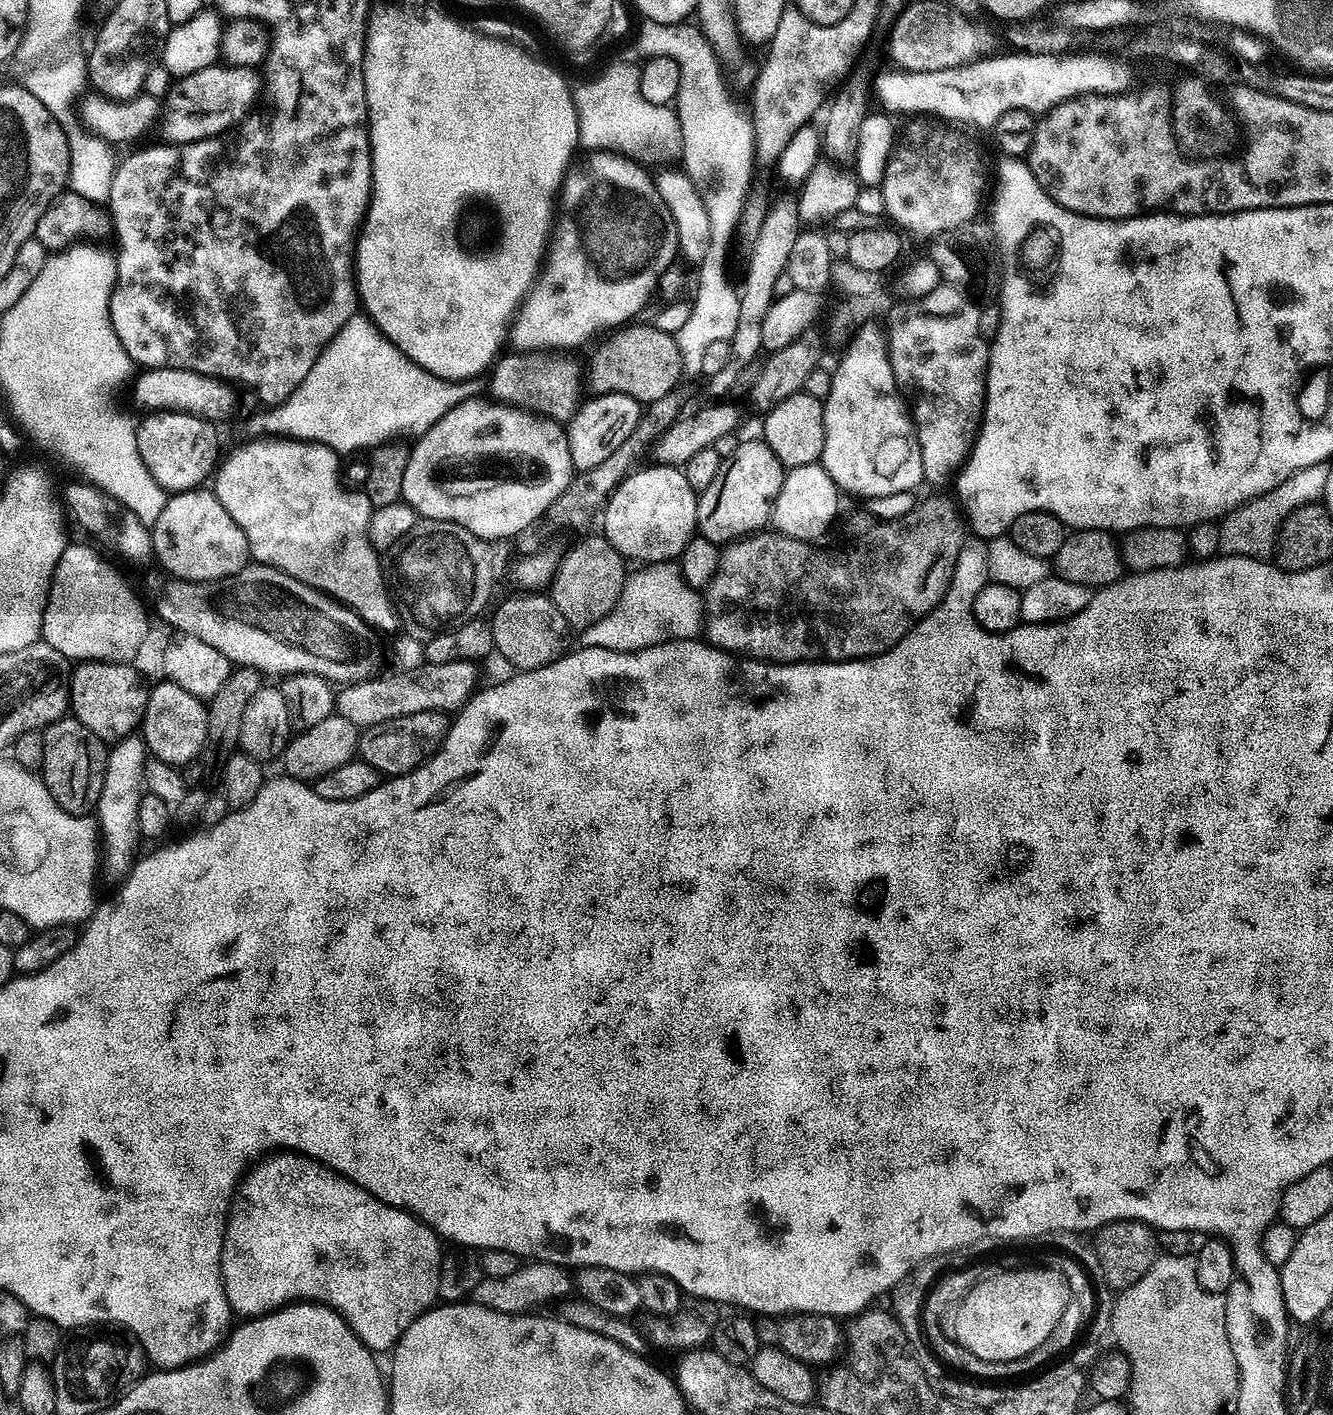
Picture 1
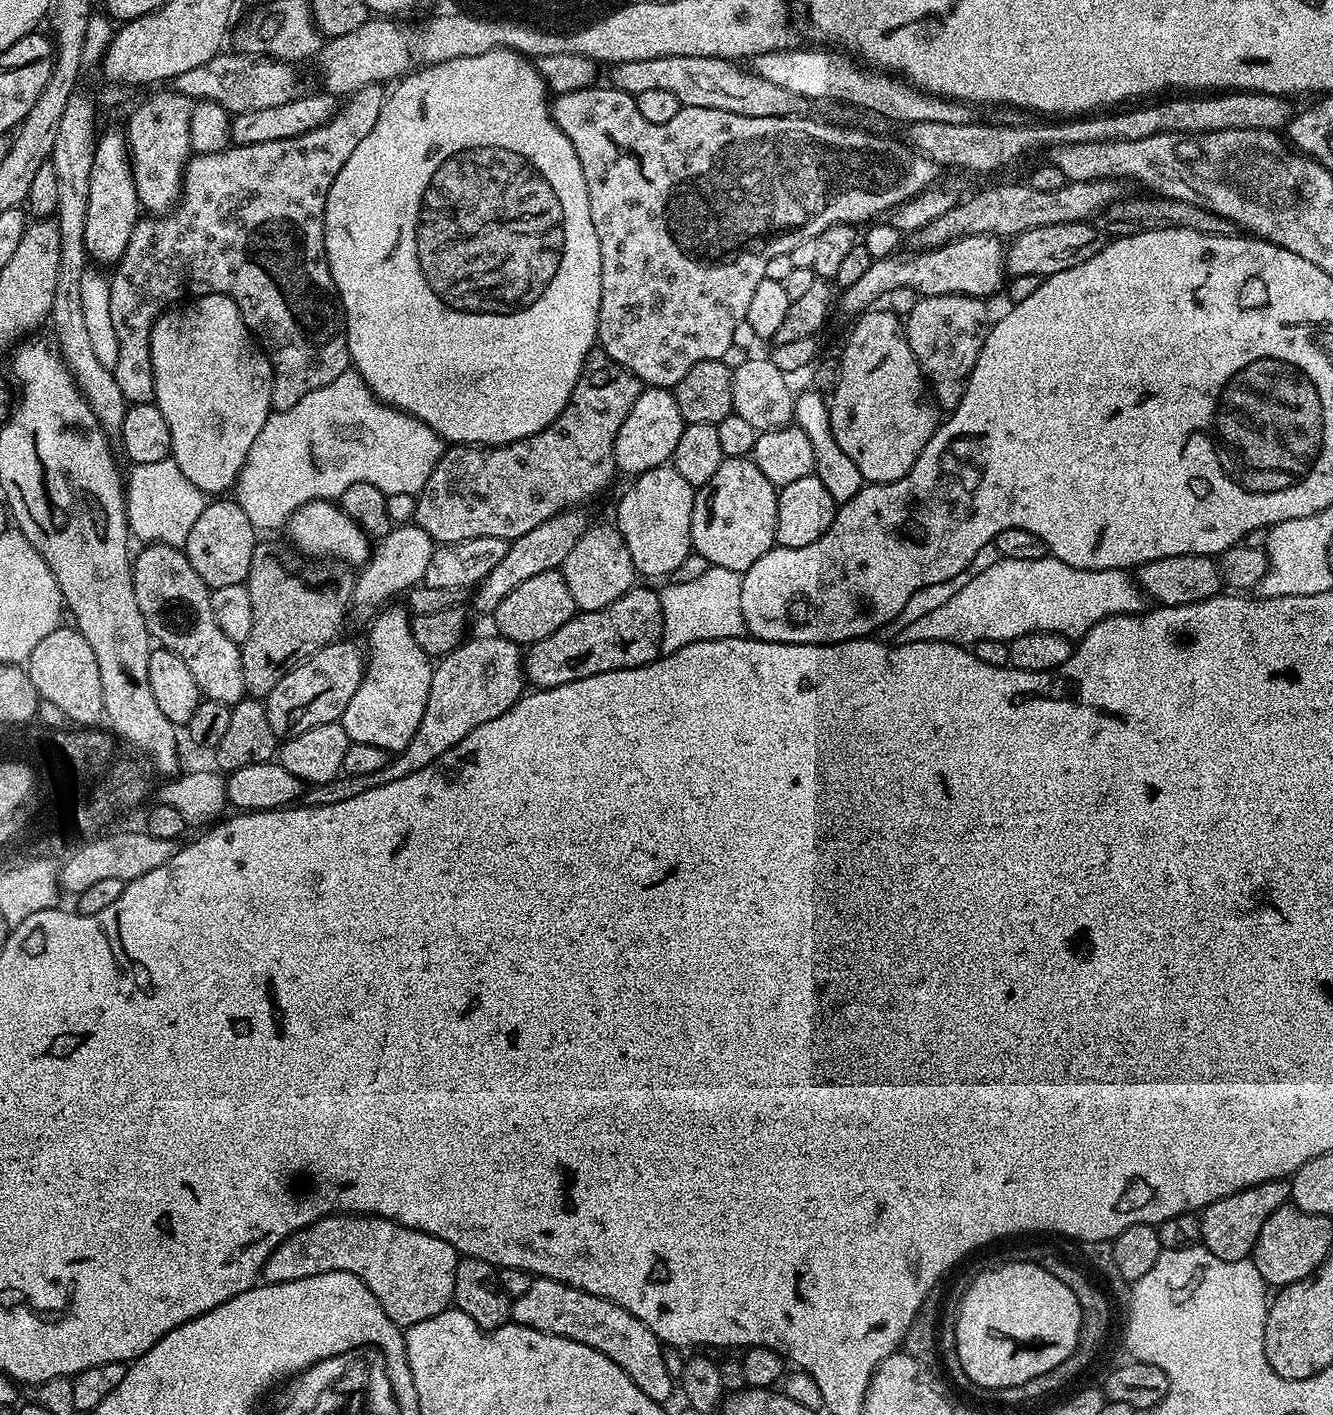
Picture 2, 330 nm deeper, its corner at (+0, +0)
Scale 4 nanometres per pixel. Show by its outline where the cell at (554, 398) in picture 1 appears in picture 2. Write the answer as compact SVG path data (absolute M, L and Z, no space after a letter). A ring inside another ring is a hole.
M602 350L593 351L585 359L584 372L578 378L568 404L546 430L503 446L449 447L416 497L414 522L426 530L437 545L466 542L470 538L502 538L511 542L565 509L584 506L580 504L594 499L618 476L614 438L618 438L618 430L622 430L622 422L626 422L626 414L630 414L630 406L638 402L641 391L640 379L623 364L614 362L614 358Z

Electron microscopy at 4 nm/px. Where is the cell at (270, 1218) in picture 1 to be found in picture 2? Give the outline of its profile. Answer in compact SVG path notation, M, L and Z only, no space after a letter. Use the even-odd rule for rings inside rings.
M337 1214L287 1236L262 1269L269 1284L294 1282L318 1272L354 1274L378 1298L382 1310L401 1329L448 1311L453 1303L454 1270L458 1253L442 1238L384 1220L380 1216Z

